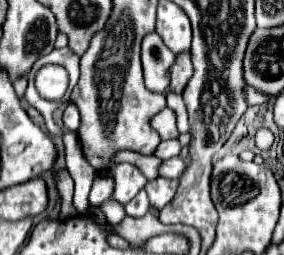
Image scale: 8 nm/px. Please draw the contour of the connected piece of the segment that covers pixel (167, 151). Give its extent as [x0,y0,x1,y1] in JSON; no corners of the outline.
[154,140,180,160]

